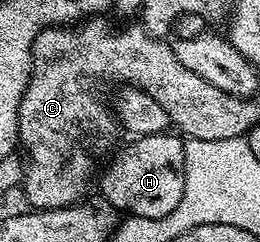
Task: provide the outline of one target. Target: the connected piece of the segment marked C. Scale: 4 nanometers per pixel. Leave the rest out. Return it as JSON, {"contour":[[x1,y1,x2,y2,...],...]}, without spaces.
{"contour":[[92,16,74,28,48,28,36,36,31,46,31,79,25,88,25,96,21,96,18,140,25,155,21,192,27,197,31,210,56,210,76,205,82,199,79,197,87,190,86,183,91,177,91,181,96,177,99,158,106,159,112,153,111,145,121,135,121,127,108,103,106,106,98,102,87,91,87,81,94,74,116,78,119,84,130,84,146,92,153,100,157,100,157,104,161,104,161,108,165,108,171,117,171,126,187,138,225,140,244,137,244,99,226,94,221,88,201,80,197,72,189,72,189,68,177,60,174,49,170,45,166,46,164,39,147,35,142,24,123,24,120,30,114,30,105,19,103,16]]}

